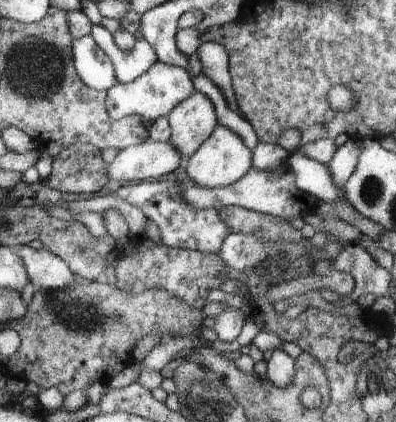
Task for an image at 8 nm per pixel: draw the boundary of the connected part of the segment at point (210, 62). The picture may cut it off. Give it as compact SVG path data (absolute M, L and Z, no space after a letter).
M215 41L201 42L201 45L195 51L201 63L201 73L205 73L215 87L219 87L219 91L225 95L227 105L241 114L239 106L235 101L233 95L232 83L230 82L230 75L228 70L228 55L224 46L215 43Z

